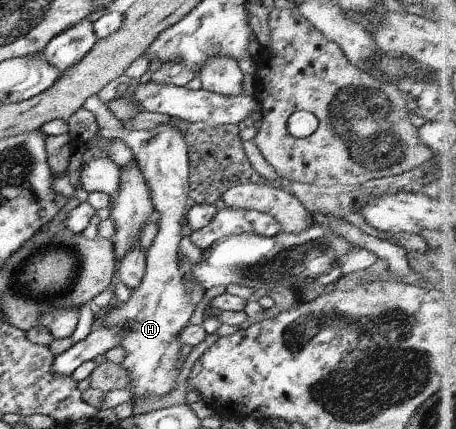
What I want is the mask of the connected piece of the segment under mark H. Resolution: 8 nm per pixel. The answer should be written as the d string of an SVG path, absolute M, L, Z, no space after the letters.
M97 95L86 98L82 108L95 117L101 138L120 139L131 149L136 165L148 186L150 201L155 210L153 217L158 228L144 256L145 266L140 285L130 292L124 303L118 303L108 313L100 312L93 318L93 326L99 328L115 325L120 330L122 339L119 345L126 352L121 365L125 365L130 378L130 386L127 389L134 394L132 402L148 396L165 398L165 395L176 387L175 377L182 365L177 353L183 345L176 339L176 334L188 324L187 320L194 310L189 303L189 294L185 292L182 284L180 254L177 249L181 238L180 222L189 207L185 200L190 199L191 194L187 186L186 144L178 126L169 123L141 130L123 128L121 122L108 110L106 103L97 99Z

